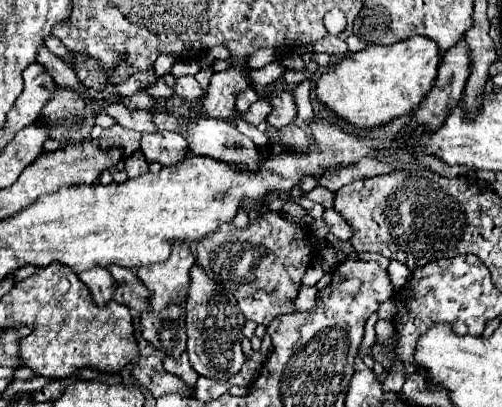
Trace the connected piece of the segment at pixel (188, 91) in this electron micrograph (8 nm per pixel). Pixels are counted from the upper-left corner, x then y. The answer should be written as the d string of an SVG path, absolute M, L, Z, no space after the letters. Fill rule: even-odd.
M181 76L181 78L177 78L173 92L179 98L183 98L187 104L193 104L193 106L197 106L201 102L201 94L203 94L199 82L193 76Z

